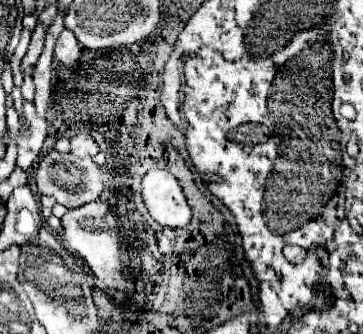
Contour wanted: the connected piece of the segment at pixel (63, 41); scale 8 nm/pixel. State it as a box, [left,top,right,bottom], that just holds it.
[54,29,82,71]

